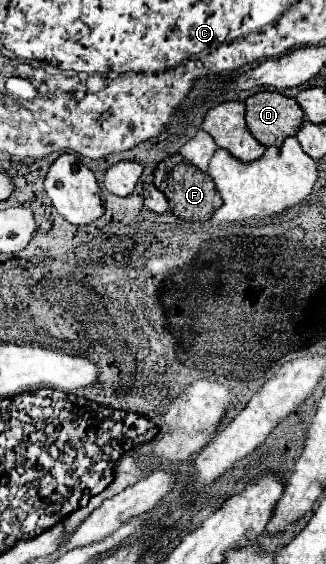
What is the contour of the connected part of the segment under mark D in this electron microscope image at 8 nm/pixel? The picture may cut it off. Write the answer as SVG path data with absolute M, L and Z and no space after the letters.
M257 92L255 96L247 98L245 104L247 104L247 126L263 146L281 148L283 140L295 136L303 126L303 110L299 108L299 104L293 98L281 96L279 92Z

